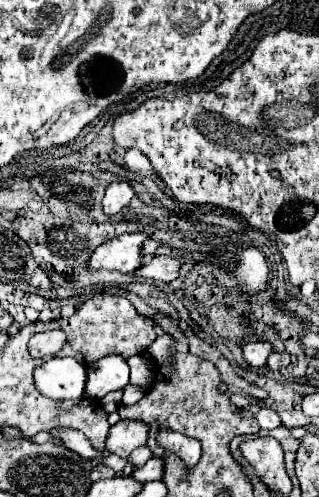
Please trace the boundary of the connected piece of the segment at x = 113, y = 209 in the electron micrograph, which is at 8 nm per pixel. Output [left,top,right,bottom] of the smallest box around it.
[102,179,134,215]

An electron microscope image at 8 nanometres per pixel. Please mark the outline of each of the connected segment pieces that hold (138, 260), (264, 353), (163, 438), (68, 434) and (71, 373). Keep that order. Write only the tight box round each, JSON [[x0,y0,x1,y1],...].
[[88,233,148,273],[244,341,274,367],[158,427,200,467],[50,429,104,457],[34,357,86,401]]

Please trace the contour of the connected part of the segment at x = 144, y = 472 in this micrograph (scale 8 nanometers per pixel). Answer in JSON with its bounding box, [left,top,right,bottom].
[132,457,164,481]

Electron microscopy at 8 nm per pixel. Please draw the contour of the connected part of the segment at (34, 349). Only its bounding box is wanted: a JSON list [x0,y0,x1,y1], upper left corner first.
[28,329,66,357]

